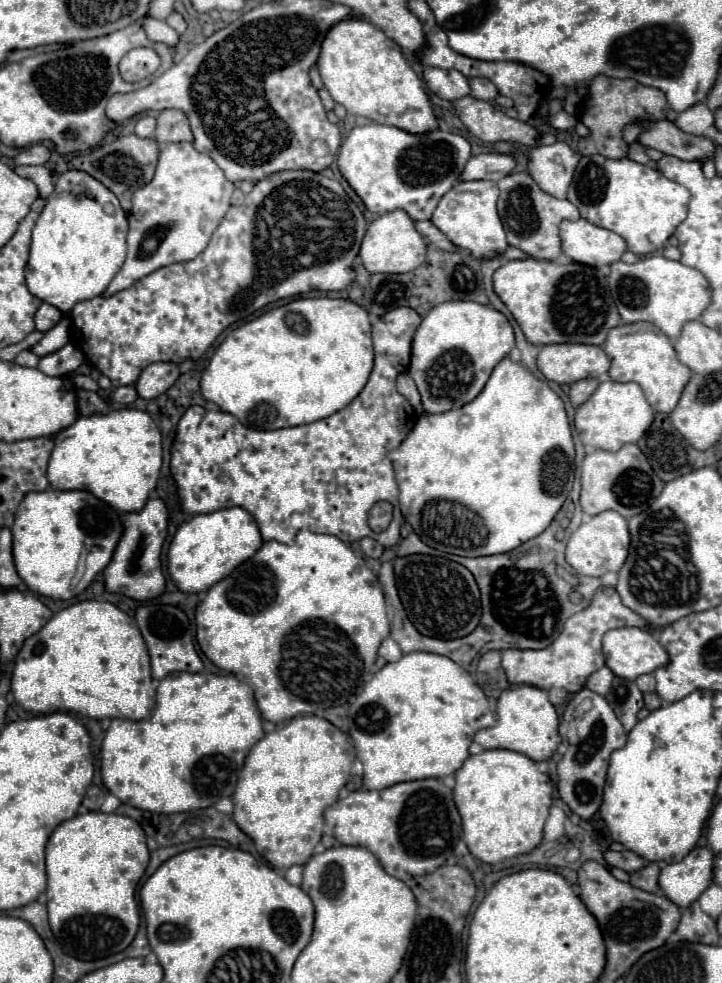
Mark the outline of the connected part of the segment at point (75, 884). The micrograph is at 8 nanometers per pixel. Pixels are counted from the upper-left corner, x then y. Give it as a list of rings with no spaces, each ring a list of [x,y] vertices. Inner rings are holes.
[[[85,812],[65,820],[47,842],[47,913],[59,946],[73,958],[95,960],[125,950],[139,928],[135,888],[149,864],[141,826],[121,814]]]

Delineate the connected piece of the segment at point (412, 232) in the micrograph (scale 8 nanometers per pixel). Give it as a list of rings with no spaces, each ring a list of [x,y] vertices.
[[[393,210],[393,212],[387,212],[387,214],[375,218],[369,224],[369,230],[365,232],[361,250],[359,250],[361,262],[367,268],[367,272],[371,272],[371,274],[411,272],[425,262],[425,254],[427,254],[427,240],[415,230],[415,222],[403,210]]]

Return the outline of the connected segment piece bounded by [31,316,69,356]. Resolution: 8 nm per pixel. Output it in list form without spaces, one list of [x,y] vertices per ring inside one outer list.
[[[65,316],[57,326],[53,326],[51,330],[47,330],[47,334],[43,336],[43,340],[39,344],[35,344],[31,348],[31,352],[35,352],[37,356],[45,356],[45,354],[57,352],[67,342],[69,342],[69,318]]]

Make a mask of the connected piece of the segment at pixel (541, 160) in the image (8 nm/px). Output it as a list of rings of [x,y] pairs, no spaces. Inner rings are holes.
[[[555,142],[551,146],[535,146],[529,152],[527,172],[545,190],[545,194],[555,198],[567,198],[567,188],[571,184],[579,154],[565,142]]]

